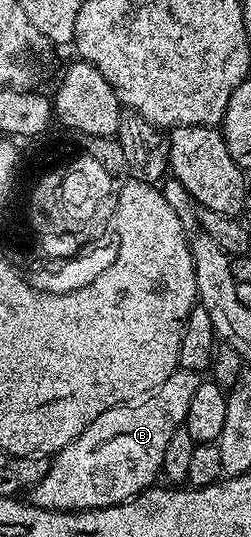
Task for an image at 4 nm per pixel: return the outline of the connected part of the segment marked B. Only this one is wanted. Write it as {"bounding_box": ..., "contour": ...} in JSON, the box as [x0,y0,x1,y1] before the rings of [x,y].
{"bounding_box":[30,368,201,513],"contour":[[[177,368],[166,383],[147,397],[102,411],[90,427],[81,431],[78,439],[51,458],[48,473],[30,490],[31,504],[55,513],[77,513],[114,507],[153,488],[157,484],[156,477],[161,476],[166,443],[170,443],[170,435],[183,426],[190,398],[198,391],[201,380],[199,372]]]}

